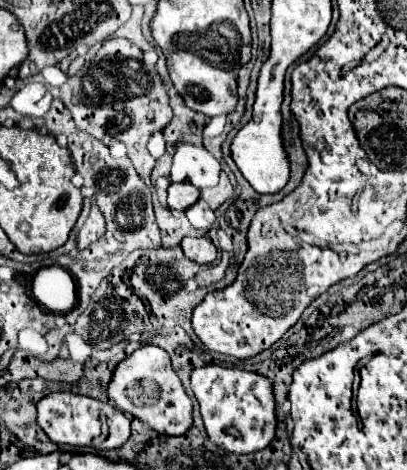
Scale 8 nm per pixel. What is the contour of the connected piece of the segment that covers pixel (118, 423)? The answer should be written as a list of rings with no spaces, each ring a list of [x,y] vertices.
[[[52,392],[44,396],[38,404],[38,426],[56,444],[68,446],[92,446],[96,450],[120,448],[130,436],[130,420],[118,408],[105,402],[92,400],[88,396],[78,396],[72,392]]]

